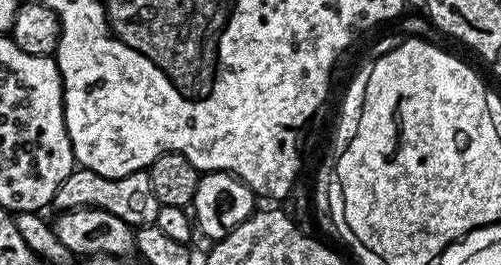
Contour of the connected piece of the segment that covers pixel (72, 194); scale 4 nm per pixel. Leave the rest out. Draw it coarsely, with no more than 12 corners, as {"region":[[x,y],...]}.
{"region":[[77,167],[55,207],[97,208],[133,229],[155,224],[147,171],[102,178]]}

